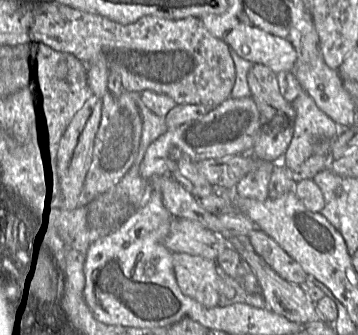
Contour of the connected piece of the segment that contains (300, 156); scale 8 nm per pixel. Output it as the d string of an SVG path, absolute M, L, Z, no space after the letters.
M303 89L292 102L296 112L292 140L283 156L283 165L288 169L295 169L305 162L313 153L313 146L319 139L335 139L342 131L342 127L335 123L328 115L318 108L313 98Z

